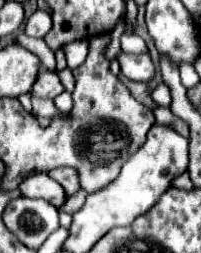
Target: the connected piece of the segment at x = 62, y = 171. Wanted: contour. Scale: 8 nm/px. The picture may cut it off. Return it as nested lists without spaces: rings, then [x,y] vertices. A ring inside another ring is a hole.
[[[60,167],[50,171],[48,175],[52,175],[52,179],[56,179],[64,189],[66,195],[74,195],[80,189],[80,181],[78,181],[78,171],[72,167]]]

